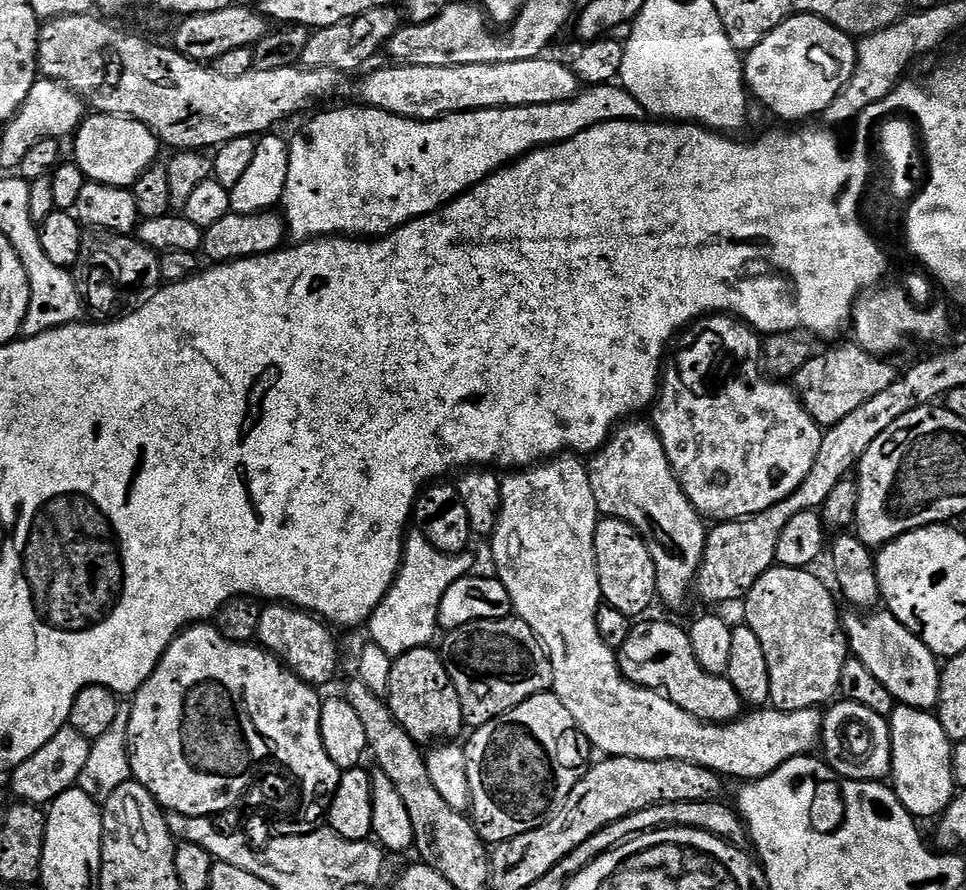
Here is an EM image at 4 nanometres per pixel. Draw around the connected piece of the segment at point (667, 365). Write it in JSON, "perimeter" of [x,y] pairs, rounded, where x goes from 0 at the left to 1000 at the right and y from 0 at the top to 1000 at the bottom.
{"perimeter":[[[757,353],[730,354],[713,364],[697,381],[685,409],[683,435],[681,444],[674,455],[674,463],[673,475],[678,481],[685,501],[689,506],[689,515],[694,519],[696,530],[700,534],[701,542],[706,546],[710,560],[714,560],[720,574],[737,587],[767,584],[801,569],[801,564],[810,564],[810,560],[818,556],[832,540],[834,533],[839,533],[839,524],[843,524],[843,515],[847,515],[847,501],[851,501],[851,482],[845,475],[845,471],[832,460],[828,446],[815,430],[800,429],[793,421],[789,412],[788,379],[769,360]]]}

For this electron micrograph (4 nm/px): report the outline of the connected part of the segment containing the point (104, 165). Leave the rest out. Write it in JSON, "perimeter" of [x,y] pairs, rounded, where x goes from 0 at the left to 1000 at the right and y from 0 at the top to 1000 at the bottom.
{"perimeter":[[[92,129],[77,151],[78,157],[77,183],[86,191],[88,199],[100,207],[123,211],[136,211],[153,188],[163,183],[165,175],[161,174],[168,170],[168,163],[157,147],[134,130]]]}

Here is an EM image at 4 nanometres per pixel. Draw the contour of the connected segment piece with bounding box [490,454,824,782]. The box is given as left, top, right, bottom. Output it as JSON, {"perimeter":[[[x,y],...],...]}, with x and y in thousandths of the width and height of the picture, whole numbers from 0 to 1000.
{"perimeter":[[[581,510],[568,516],[566,519],[560,519],[541,528],[531,529],[529,533],[521,536],[518,549],[520,551],[518,581],[516,582],[516,591],[509,597],[507,603],[509,629],[513,633],[512,646],[520,654],[520,658],[524,658],[524,667],[528,667],[531,689],[537,692],[540,699],[545,699],[545,703],[549,703],[549,708],[553,708],[553,712],[559,718],[564,733],[567,734],[571,745],[571,776],[575,778],[582,789],[582,793],[586,793],[586,798],[590,798],[590,802],[594,802],[594,811],[598,811],[598,816],[607,825],[610,836],[613,837],[618,846],[625,845],[621,847],[624,847],[626,851],[647,849],[648,852],[665,852],[666,854],[718,856],[723,861],[739,865],[746,873],[759,872],[760,875],[766,876],[765,879],[777,879],[788,876],[790,872],[796,872],[798,867],[805,865],[805,861],[818,856],[818,852],[837,848],[842,844],[841,839],[844,836],[846,839],[850,835],[853,821],[853,807],[848,796],[806,800],[805,797],[795,793],[790,798],[775,799],[773,801],[775,804],[773,802],[767,803],[761,809],[754,810],[753,813],[732,813],[730,809],[724,809],[714,802],[710,802],[710,798],[706,798],[701,791],[694,789],[688,782],[684,782],[682,778],[673,773],[661,773],[659,769],[653,769],[646,761],[642,752],[639,734],[631,726],[627,726],[623,721],[623,717],[619,717],[617,696],[619,694],[619,685],[623,678],[621,655],[619,654],[619,636],[617,635],[617,624],[615,622],[615,600],[617,599],[617,590],[619,588],[619,576],[617,574],[617,565],[615,564],[615,551],[611,551],[609,522],[599,511]]]}

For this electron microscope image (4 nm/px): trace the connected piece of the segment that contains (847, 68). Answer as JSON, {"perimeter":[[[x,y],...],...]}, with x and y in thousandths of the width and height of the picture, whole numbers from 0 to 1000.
{"perimeter":[[[825,16],[817,18],[785,52],[781,52],[769,64],[770,93],[777,107],[787,117],[792,117],[803,130],[820,137],[832,137],[835,130],[848,131],[861,118],[863,110],[876,97],[876,92],[886,78],[886,49],[877,36],[871,36],[850,18]]]}

